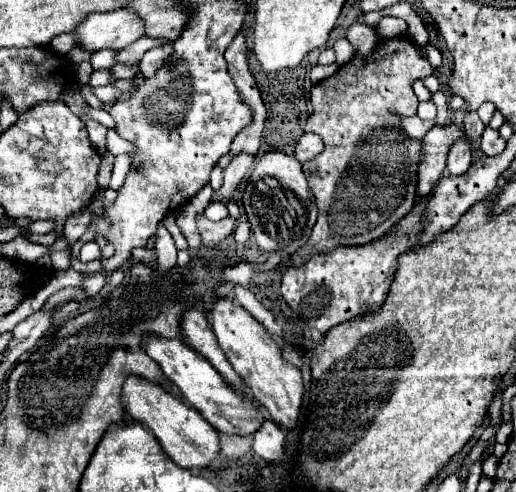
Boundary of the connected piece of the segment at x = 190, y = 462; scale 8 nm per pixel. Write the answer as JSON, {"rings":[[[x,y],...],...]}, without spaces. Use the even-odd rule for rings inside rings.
{"rings":[[[130,376],[126,378],[124,384],[124,396],[122,396],[124,408],[130,418],[136,418],[140,424],[150,428],[164,448],[164,452],[180,466],[186,470],[192,468],[212,468],[212,462],[220,454],[220,442],[218,442],[218,430],[210,426],[200,412],[188,408],[182,398],[174,396],[166,388],[152,384],[144,378]]]}

